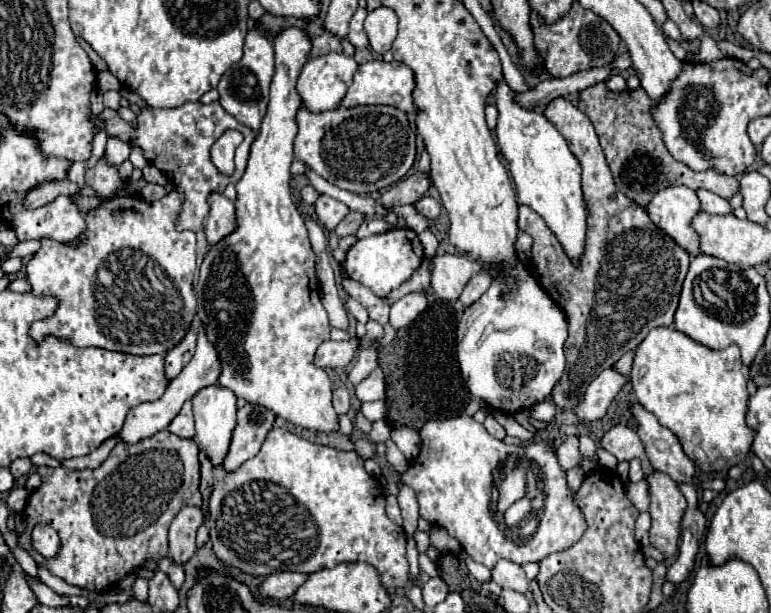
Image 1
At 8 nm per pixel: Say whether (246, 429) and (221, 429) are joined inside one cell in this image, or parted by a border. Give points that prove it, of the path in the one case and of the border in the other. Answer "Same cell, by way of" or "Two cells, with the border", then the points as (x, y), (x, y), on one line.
Two cells, with the border (220, 469), (223, 459), (225, 459), (231, 444), (232, 434), (236, 427), (236, 412), (238, 411), (238, 409)

